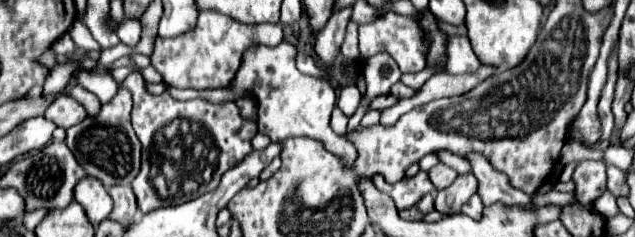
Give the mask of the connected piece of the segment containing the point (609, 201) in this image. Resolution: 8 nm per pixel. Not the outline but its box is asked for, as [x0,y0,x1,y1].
[594,190,619,218]

